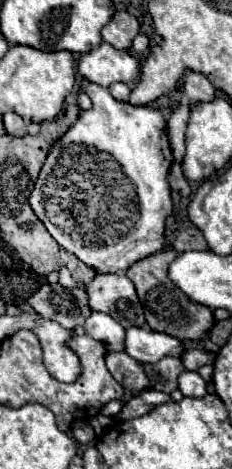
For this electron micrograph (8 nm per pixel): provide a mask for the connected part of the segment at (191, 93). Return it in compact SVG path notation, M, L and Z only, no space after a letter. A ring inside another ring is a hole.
M187 71L185 73L185 95L191 101L211 101L215 97L215 87L211 85L211 81L197 71Z

